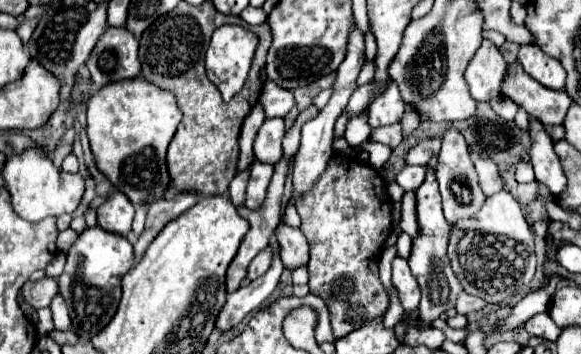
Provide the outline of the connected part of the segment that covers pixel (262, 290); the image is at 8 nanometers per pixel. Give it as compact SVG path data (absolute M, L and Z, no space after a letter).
M275 235L271 237L271 243L269 245L275 249L275 261L273 261L271 269L263 277L251 281L251 285L241 287L235 293L229 293L227 295L227 303L225 303L225 307L221 309L221 313L219 313L217 321L215 321L215 329L219 329L221 333L229 331L249 311L257 309L273 293L273 289L277 287L279 277L281 277L281 271L283 271L283 263L279 261L279 243L275 241Z

